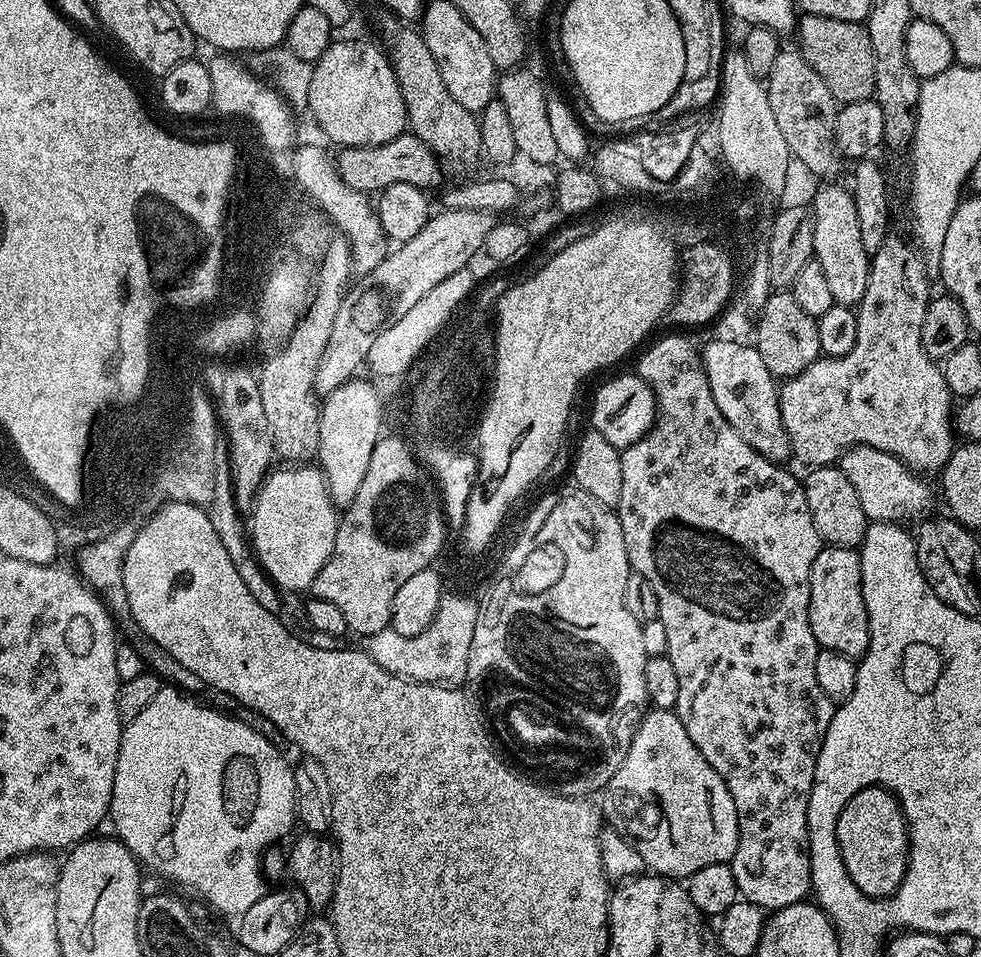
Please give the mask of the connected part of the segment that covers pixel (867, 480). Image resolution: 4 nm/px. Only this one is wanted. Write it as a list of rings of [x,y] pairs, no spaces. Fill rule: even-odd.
[[[858,444],[845,449],[838,461],[838,467],[850,478],[862,510],[872,522],[908,522],[923,517],[924,512],[932,504],[932,492],[923,475],[906,467],[898,458],[886,454],[882,450],[874,450],[874,446]]]

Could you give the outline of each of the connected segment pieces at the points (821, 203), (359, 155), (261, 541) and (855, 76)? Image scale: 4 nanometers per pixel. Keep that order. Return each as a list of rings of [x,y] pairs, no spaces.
[[[824,182],[819,185],[810,205],[813,222],[813,257],[822,266],[830,294],[834,294],[836,303],[849,306],[859,305],[866,294],[866,282],[870,267],[870,255],[866,246],[862,246],[862,233],[858,227],[858,210],[854,198],[847,187],[840,182]]]
[[[411,134],[399,136],[378,146],[340,148],[337,153],[334,163],[342,182],[365,194],[379,194],[395,183],[409,183],[423,190],[431,190],[439,182],[440,172],[442,173],[442,165],[430,146]]]
[[[280,466],[269,471],[268,477],[260,487],[256,502],[250,513],[250,543],[255,551],[261,568],[276,587],[288,592],[300,592],[311,589],[314,578],[318,578],[318,570],[326,566],[336,549],[336,526],[338,509],[332,502],[328,485],[324,483],[324,474],[316,466]]]
[[[801,15],[798,20],[800,55],[814,66],[818,78],[826,82],[830,94],[841,105],[870,100],[874,97],[874,46],[863,23],[825,16]]]

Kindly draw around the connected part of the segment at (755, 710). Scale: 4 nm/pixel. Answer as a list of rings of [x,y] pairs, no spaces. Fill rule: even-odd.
[[[664,336],[661,340],[654,340],[643,349],[645,352],[641,354],[634,372],[641,376],[654,394],[656,420],[641,440],[620,453],[622,498],[618,498],[614,511],[620,517],[631,571],[646,578],[658,598],[658,616],[662,626],[666,626],[666,654],[678,677],[678,702],[674,709],[676,717],[682,726],[686,726],[686,734],[690,734],[690,742],[698,746],[702,758],[706,758],[706,762],[710,762],[710,766],[714,766],[714,770],[724,779],[726,790],[730,790],[730,798],[734,798],[738,814],[738,846],[732,855],[730,867],[737,893],[765,910],[794,906],[807,901],[812,892],[806,810],[814,786],[818,750],[822,750],[822,742],[826,738],[834,711],[830,698],[822,694],[822,686],[818,686],[818,678],[814,675],[814,658],[818,658],[820,648],[810,630],[808,617],[810,570],[814,566],[814,558],[818,558],[822,541],[818,530],[814,530],[814,518],[810,518],[810,506],[806,506],[804,486],[798,476],[796,480],[795,474],[787,472],[783,463],[758,454],[758,450],[754,450],[754,446],[744,441],[742,434],[738,434],[738,430],[734,430],[734,426],[722,418],[722,410],[718,410],[714,394],[710,394],[710,382],[706,378],[701,349],[695,348],[684,336]]]

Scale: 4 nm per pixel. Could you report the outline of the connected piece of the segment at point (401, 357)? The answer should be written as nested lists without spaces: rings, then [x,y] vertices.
[[[464,269],[450,275],[448,279],[443,279],[435,287],[435,290],[426,294],[409,313],[404,314],[398,322],[391,324],[381,334],[378,334],[373,345],[370,346],[370,354],[366,361],[369,370],[371,368],[374,373],[384,378],[394,378],[402,375],[421,354],[423,348],[445,326],[452,312],[469,294],[474,284],[470,273],[471,271]]]

